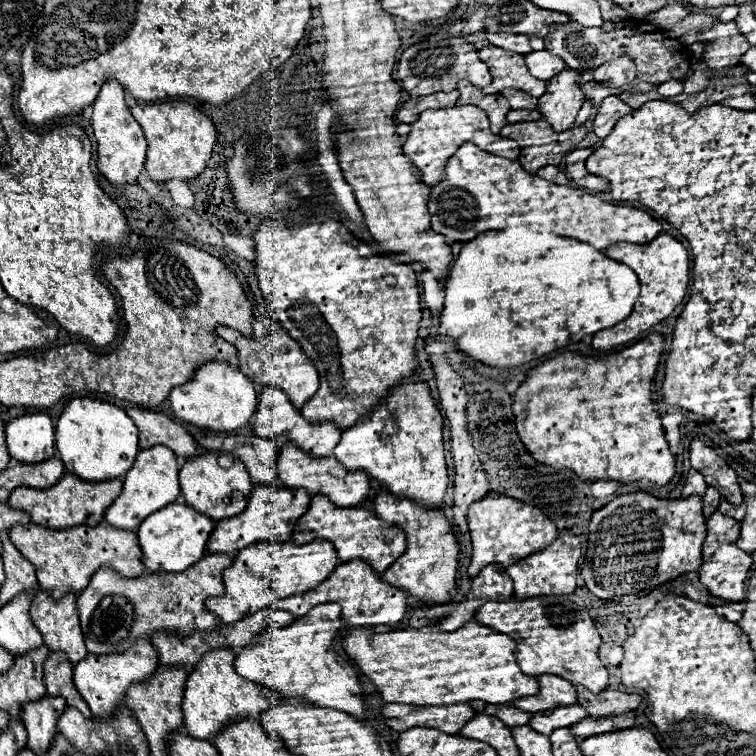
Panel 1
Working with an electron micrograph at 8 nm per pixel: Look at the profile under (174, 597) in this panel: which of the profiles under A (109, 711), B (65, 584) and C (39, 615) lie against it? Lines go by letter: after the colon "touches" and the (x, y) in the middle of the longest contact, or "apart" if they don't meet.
A: touches (120, 652)
B: touches (115, 572)
C: touches (80, 626)

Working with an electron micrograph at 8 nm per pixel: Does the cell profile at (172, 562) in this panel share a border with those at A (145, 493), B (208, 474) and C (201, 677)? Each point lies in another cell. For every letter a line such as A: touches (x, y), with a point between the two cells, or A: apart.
A: touches (155, 511)
B: touches (197, 510)
C: apart

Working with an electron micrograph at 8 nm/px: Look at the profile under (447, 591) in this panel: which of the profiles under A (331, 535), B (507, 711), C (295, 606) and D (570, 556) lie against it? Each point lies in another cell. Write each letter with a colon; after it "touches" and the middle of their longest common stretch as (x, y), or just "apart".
A: touches (402, 533)
B: apart
C: touches (394, 586)
D: apart

